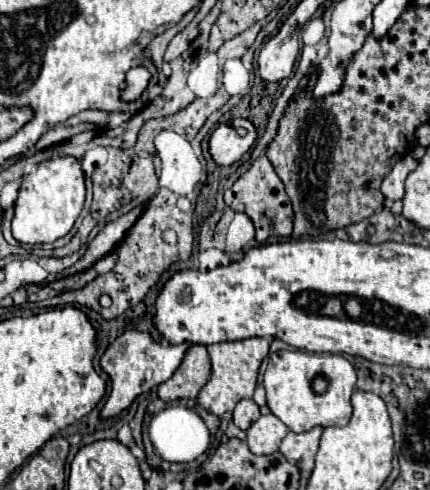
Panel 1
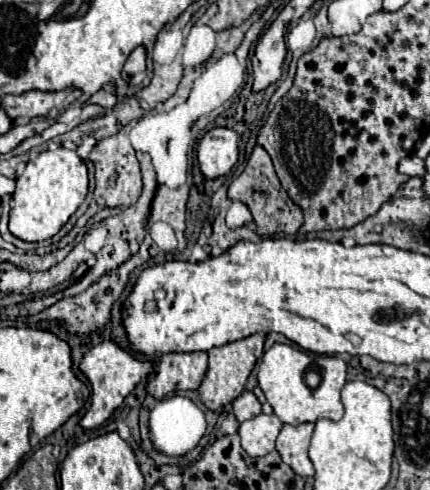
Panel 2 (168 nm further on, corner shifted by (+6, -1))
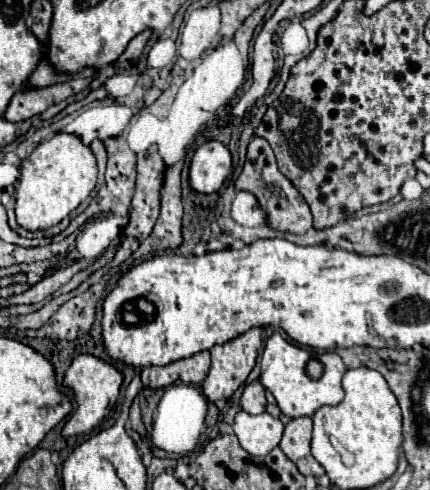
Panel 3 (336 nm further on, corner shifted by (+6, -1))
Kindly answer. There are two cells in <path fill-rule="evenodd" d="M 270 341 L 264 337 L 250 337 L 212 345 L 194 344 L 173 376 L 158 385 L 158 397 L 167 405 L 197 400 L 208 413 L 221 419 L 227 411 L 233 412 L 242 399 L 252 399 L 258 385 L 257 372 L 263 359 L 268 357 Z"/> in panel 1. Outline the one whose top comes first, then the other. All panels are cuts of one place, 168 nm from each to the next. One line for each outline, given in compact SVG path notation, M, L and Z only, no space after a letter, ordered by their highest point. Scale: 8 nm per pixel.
M250 337L206 345L212 369L209 381L199 392L198 404L208 413L221 419L227 411L233 412L242 399L252 399L255 386L258 385L257 372L263 359L268 357L270 341L271 339L264 337Z
M194 344L189 348L181 365L170 379L158 385L157 394L167 405L198 400L201 388L211 376L212 365L206 345Z

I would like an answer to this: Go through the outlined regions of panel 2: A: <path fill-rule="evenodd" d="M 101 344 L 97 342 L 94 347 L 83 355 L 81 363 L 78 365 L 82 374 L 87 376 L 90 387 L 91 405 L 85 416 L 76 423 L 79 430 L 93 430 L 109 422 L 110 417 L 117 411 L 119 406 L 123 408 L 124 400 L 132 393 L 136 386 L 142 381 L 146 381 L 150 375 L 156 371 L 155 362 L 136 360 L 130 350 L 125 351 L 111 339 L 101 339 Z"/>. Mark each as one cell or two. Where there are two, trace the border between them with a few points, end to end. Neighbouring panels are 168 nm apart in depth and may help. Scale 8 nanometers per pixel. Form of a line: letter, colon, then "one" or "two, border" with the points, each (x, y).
A: one

